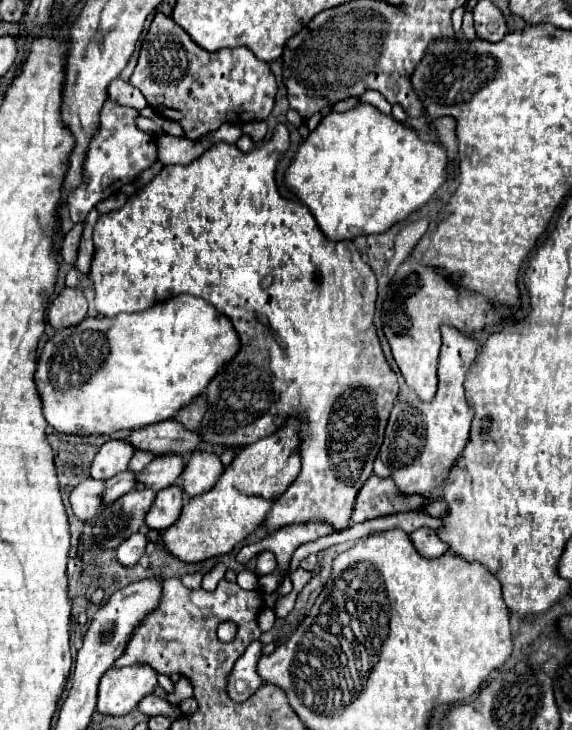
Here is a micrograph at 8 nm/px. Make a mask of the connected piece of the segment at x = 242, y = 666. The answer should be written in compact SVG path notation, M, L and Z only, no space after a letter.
M259 641L249 645L249 649L245 649L241 659L237 659L237 663L233 665L233 671L229 673L227 693L237 703L239 701L243 703L245 699L249 699L255 693L255 689L263 683L257 675L257 661L261 657L261 649L263 645Z

